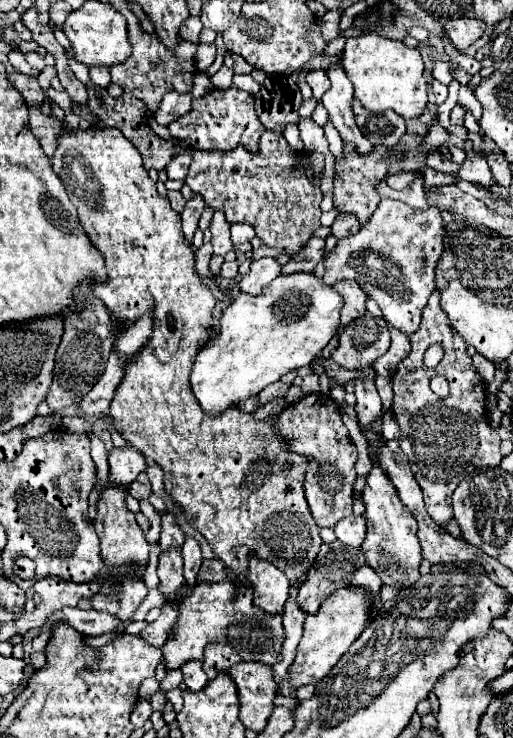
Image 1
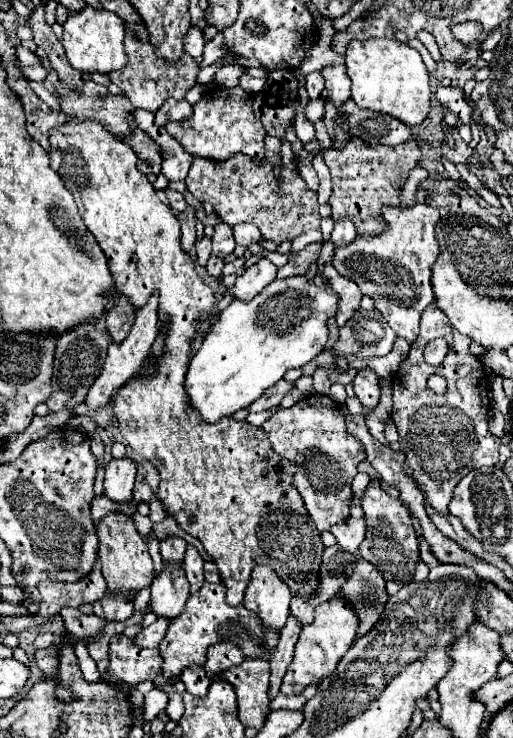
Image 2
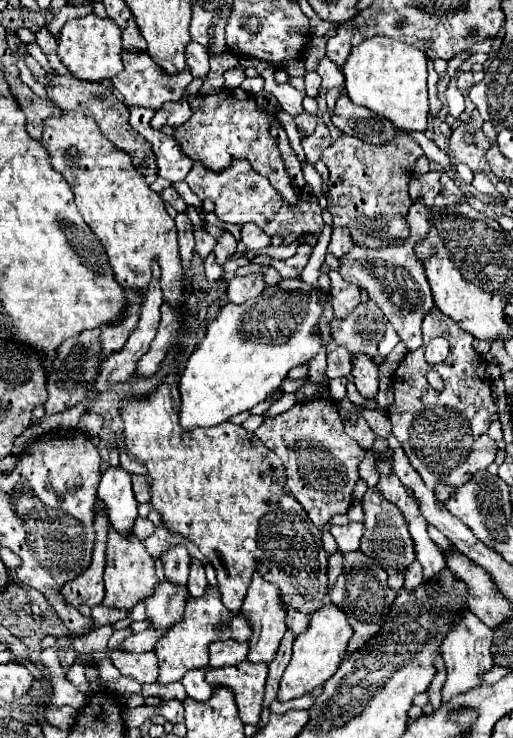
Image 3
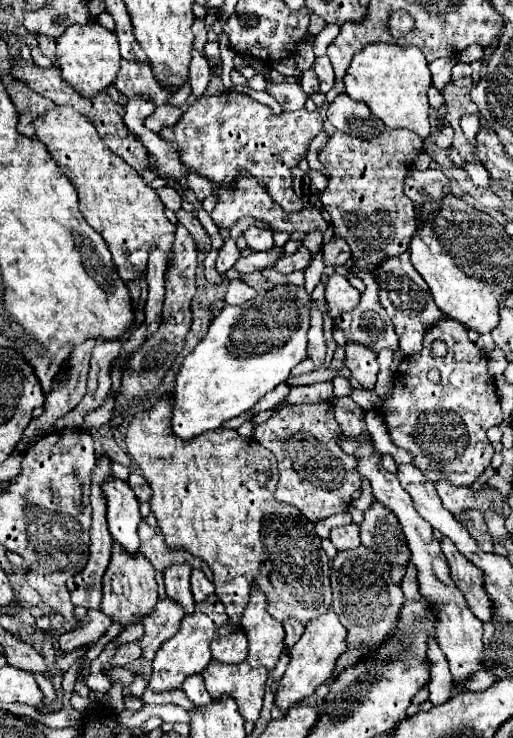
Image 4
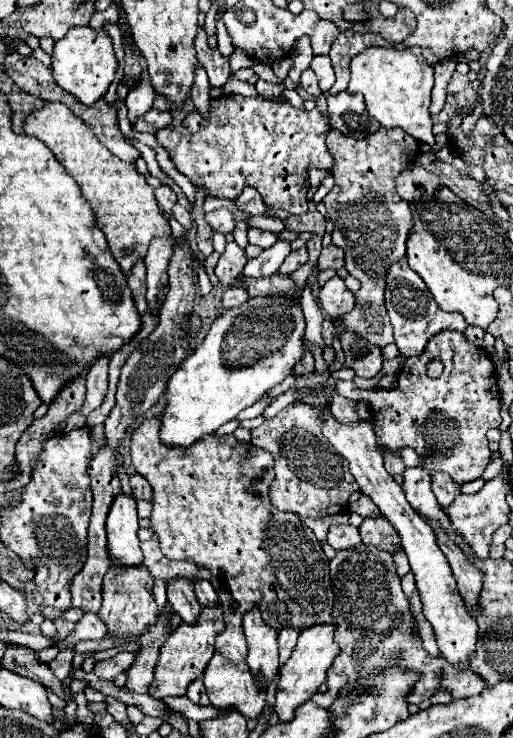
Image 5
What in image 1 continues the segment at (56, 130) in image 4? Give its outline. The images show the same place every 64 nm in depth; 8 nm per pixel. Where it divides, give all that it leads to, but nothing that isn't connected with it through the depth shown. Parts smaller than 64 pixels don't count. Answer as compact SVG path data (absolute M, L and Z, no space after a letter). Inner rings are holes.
M88 128L60 134L58 148L52 156L52 168L64 182L66 192L78 210L80 224L88 232L92 244L96 244L106 258L110 280L92 288L94 296L108 306L116 322L126 326L136 322L144 312L154 312L152 338L140 350L140 356L128 362L124 382L110 404L116 430L132 448L152 458L164 470L166 494L180 506L186 522L206 538L216 558L222 560L226 570L232 574L234 584L242 584L248 560L256 554L260 560L276 564L284 574L288 574L292 584L300 586L306 580L308 568L312 568L322 544L320 528L310 516L302 488L308 460L282 448L284 442L274 432L276 416L256 422L250 414L230 408L228 412L212 418L204 414L198 400L194 400L188 376L196 354L212 334L210 328L216 298L194 272L194 252L184 244L180 214L174 212L168 200L156 192L156 184L142 168L138 150L118 130Z

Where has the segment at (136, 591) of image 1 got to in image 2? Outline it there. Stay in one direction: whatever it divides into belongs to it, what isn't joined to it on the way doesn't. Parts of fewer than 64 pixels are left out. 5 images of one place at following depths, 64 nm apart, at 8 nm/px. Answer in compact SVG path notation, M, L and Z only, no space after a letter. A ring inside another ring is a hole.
M110 592L94 604L94 614L108 620L108 622L124 622L134 614L134 600L128 600L124 596L112 596Z

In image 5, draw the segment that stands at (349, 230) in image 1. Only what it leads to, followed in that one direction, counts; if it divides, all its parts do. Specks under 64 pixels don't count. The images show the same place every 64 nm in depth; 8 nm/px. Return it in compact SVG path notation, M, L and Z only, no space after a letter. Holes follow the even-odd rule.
M330 244L328 248L322 250L316 268L318 268L318 270L328 270L328 268L338 270L338 268L342 268L342 266L344 266L344 250L338 248L338 246L334 246L334 244Z

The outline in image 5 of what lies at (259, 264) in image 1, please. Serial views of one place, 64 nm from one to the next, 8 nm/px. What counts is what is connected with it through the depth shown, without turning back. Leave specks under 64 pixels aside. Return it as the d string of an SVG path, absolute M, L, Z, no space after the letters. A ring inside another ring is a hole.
M228 288L222 294L222 306L224 308L234 308L234 306L242 306L248 300L248 292L244 288Z

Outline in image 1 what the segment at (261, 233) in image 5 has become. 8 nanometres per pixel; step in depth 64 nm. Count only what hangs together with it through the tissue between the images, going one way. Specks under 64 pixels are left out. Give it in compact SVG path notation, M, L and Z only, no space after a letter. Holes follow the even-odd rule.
M232 224L230 228L232 228L232 242L234 244L250 242L256 236L256 232L254 232L254 228L250 224Z

